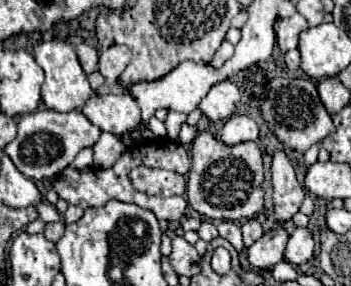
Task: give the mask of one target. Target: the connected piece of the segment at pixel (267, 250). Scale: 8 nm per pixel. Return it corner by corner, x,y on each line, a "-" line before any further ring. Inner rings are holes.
283,226
263,234
263,238
253,242
247,250
251,268
271,270
277,262
283,260
283,250
285,250
287,240
289,240
289,232

